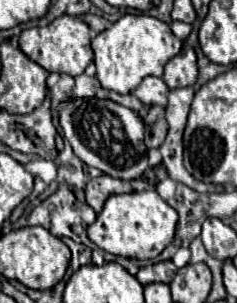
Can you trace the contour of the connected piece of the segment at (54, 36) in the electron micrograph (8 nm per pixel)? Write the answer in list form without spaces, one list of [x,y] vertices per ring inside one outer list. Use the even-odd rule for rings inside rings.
[[[60,16],[58,20],[54,20],[52,24],[44,26],[44,28],[28,28],[28,30],[24,30],[20,34],[20,50],[30,60],[34,60],[42,68],[46,68],[48,72],[78,76],[92,62],[90,40],[92,40],[92,32],[90,32],[90,28],[86,26],[86,22],[82,18]]]

